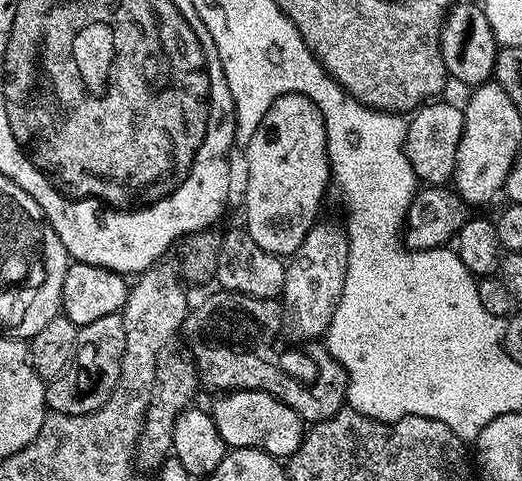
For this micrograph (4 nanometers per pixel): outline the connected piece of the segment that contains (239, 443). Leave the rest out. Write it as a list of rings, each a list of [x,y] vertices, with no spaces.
[[[236,390],[218,395],[209,413],[230,448],[257,448],[280,460],[290,458],[303,443],[305,423],[296,410],[260,390]]]

